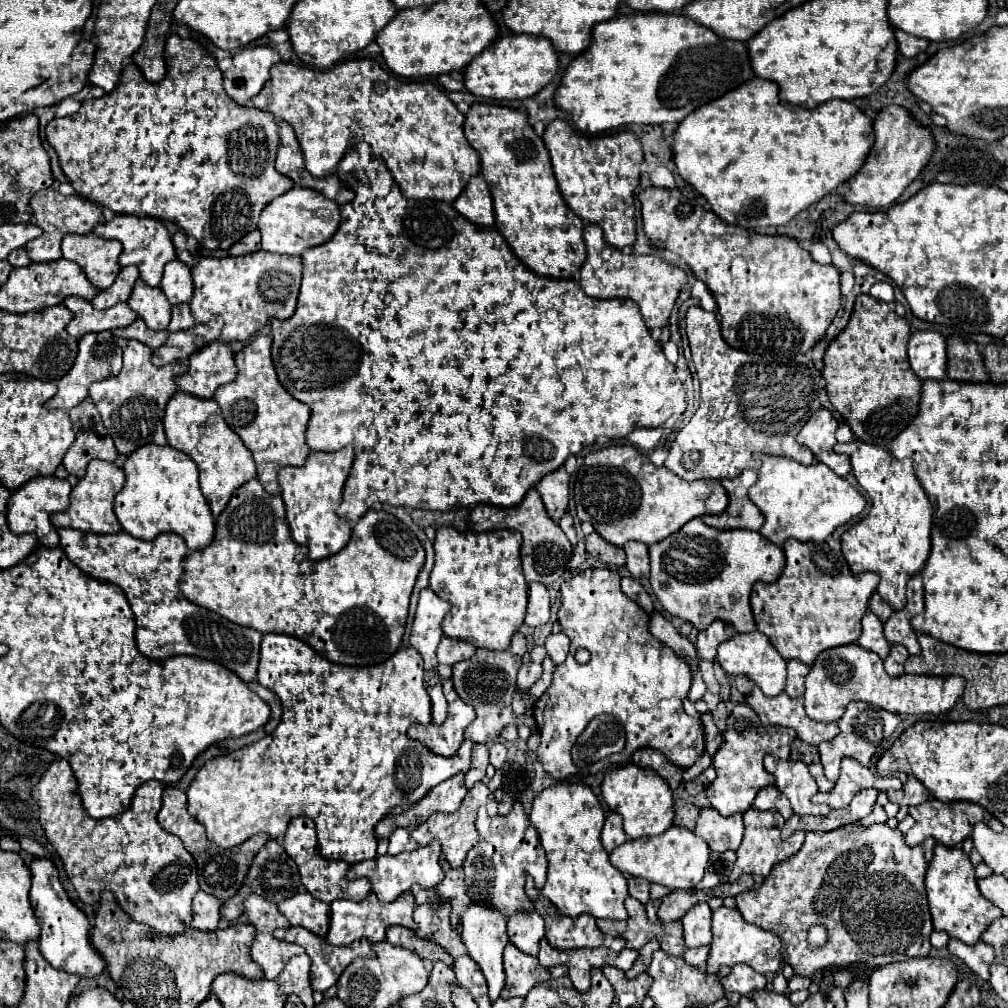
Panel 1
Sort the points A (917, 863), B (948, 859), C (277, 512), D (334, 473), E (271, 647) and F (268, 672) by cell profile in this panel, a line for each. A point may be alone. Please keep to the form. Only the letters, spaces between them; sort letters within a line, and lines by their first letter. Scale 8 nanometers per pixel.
A
B
C
D
E F

